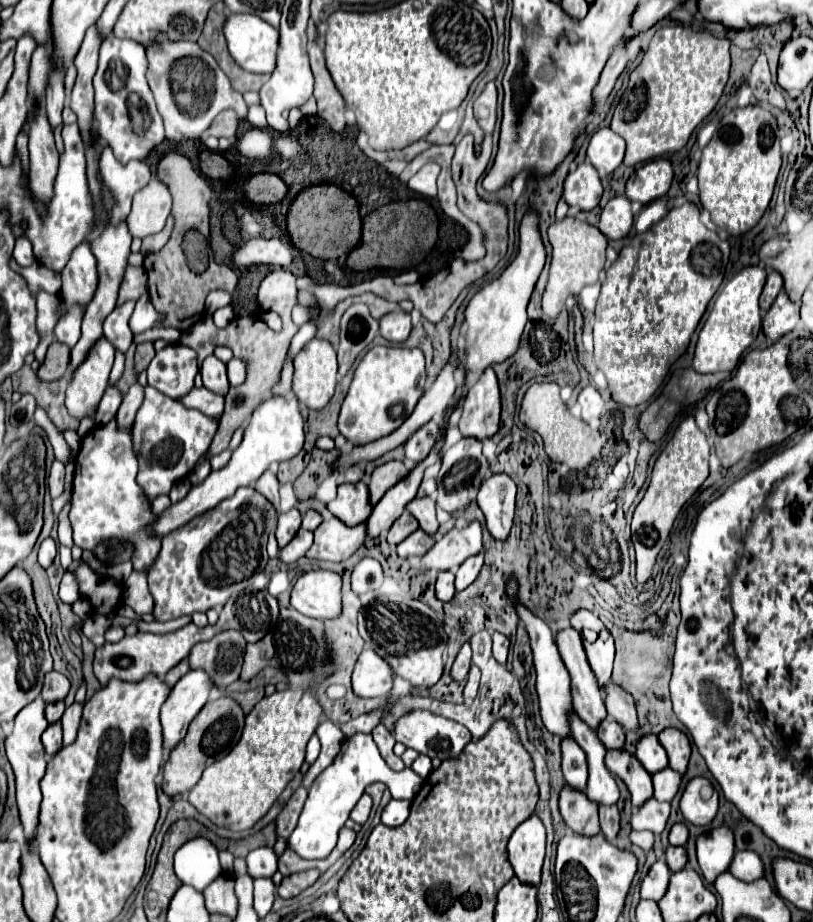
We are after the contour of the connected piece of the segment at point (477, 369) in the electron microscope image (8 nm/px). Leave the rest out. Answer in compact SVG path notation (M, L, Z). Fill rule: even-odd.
M536 210L526 212L520 224L520 244L518 254L512 264L490 284L486 284L480 292L470 300L464 318L466 318L466 344L464 344L464 362L466 370L474 376L480 376L490 364L504 362L510 358L520 342L524 324L526 324L526 306L534 284L546 262L546 248L542 244L542 236L538 230L540 216Z

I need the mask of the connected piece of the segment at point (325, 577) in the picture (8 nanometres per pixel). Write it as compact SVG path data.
M310 570L304 572L290 596L290 604L310 618L336 618L342 612L342 578L336 572Z

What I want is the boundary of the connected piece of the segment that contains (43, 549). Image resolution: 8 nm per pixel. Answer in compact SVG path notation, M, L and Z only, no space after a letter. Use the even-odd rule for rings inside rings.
M52 538L42 540L40 550L38 550L38 562L40 562L40 566L42 566L42 568L48 568L48 566L52 564L52 560L54 560L56 554L58 554L58 550L56 550L54 540L52 540Z

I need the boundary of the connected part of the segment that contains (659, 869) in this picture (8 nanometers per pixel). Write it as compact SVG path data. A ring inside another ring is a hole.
M664 860L654 862L646 878L642 880L642 888L640 888L642 898L660 902L664 892L668 890L668 880L670 880L670 868L666 866L666 862Z

